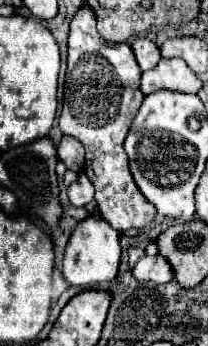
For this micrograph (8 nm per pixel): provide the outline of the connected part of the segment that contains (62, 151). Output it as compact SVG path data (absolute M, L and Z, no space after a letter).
M65 134L57 146L57 154L59 154L59 160L63 160L63 164L69 168L69 170L75 170L75 172L81 172L83 170L83 164L85 164L85 148L79 140L71 138L69 134Z

